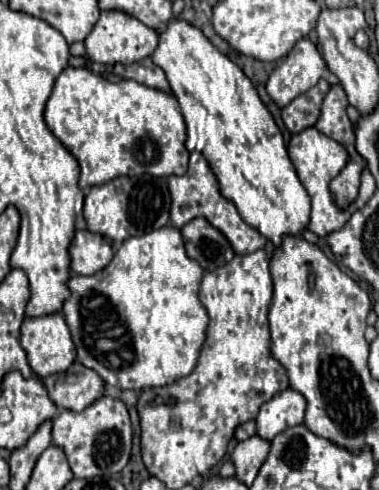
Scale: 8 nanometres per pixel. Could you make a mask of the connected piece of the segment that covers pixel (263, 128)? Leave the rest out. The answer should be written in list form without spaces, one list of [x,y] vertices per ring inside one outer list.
[[[173,17],[167,23],[165,31],[157,33],[157,37],[159,37],[159,45],[151,53],[151,61],[165,71],[165,77],[173,89],[173,95],[179,101],[183,117],[185,113],[195,113],[195,107],[203,107],[207,113],[207,121],[205,121],[207,143],[203,147],[203,155],[209,161],[219,181],[221,195],[235,203],[245,223],[259,229],[261,235],[271,239],[275,245],[279,245],[283,235],[287,233],[301,235],[301,231],[307,229],[307,223],[309,223],[309,193],[305,191],[305,187],[301,185],[297,177],[297,171],[289,159],[281,131],[275,125],[273,115],[259,99],[257,89],[253,87],[249,77],[227,55],[223,55],[203,35],[199,27],[191,25],[189,21],[181,17]]]

